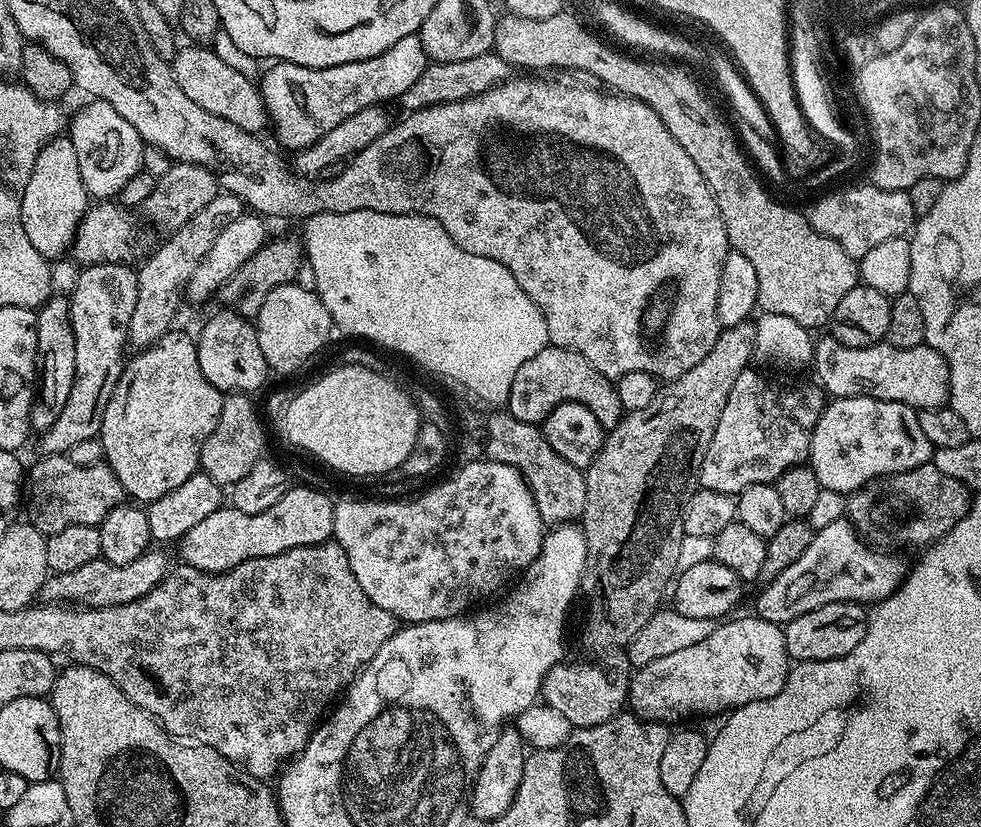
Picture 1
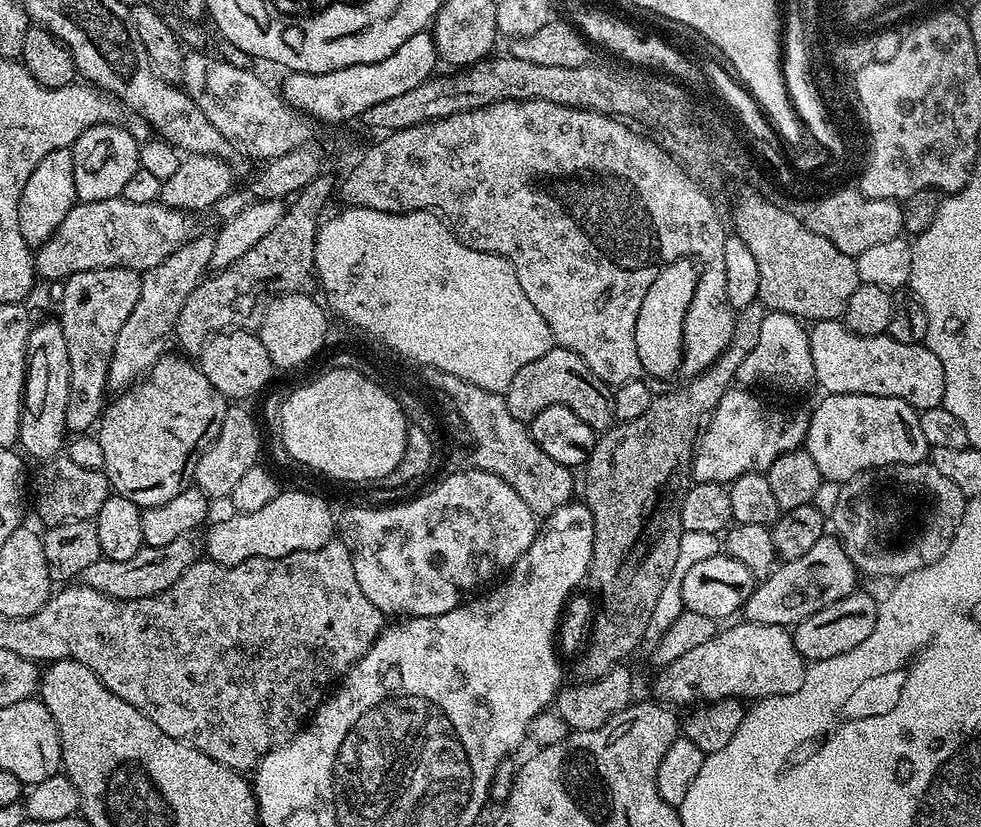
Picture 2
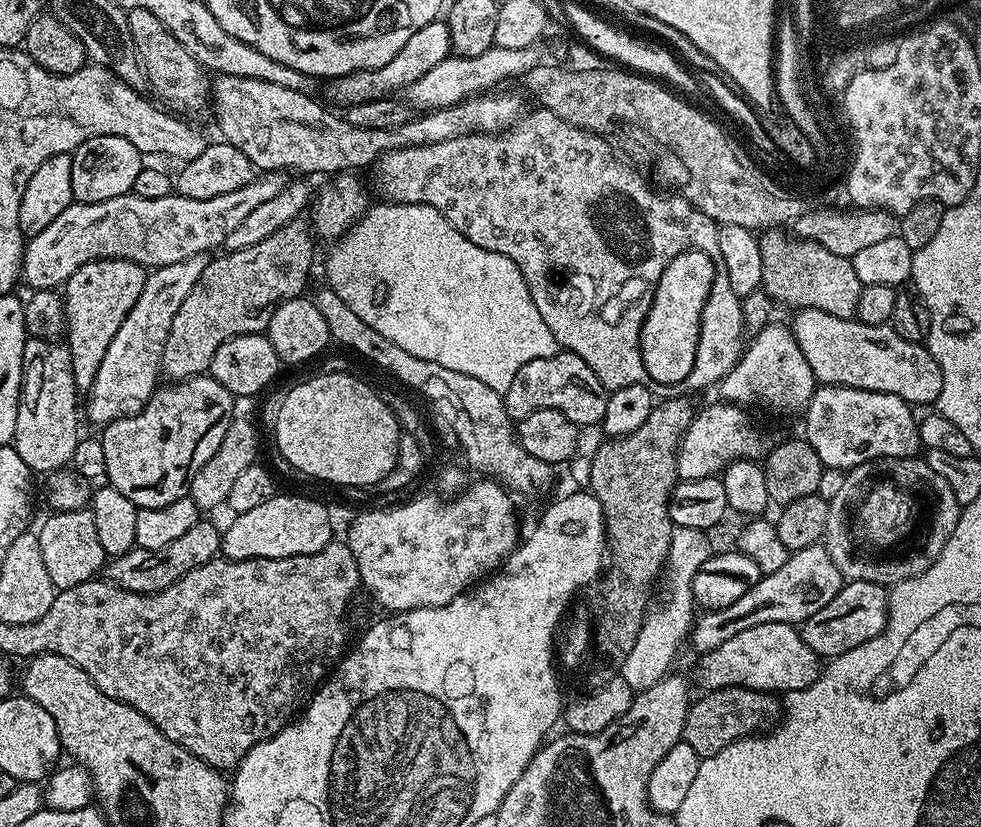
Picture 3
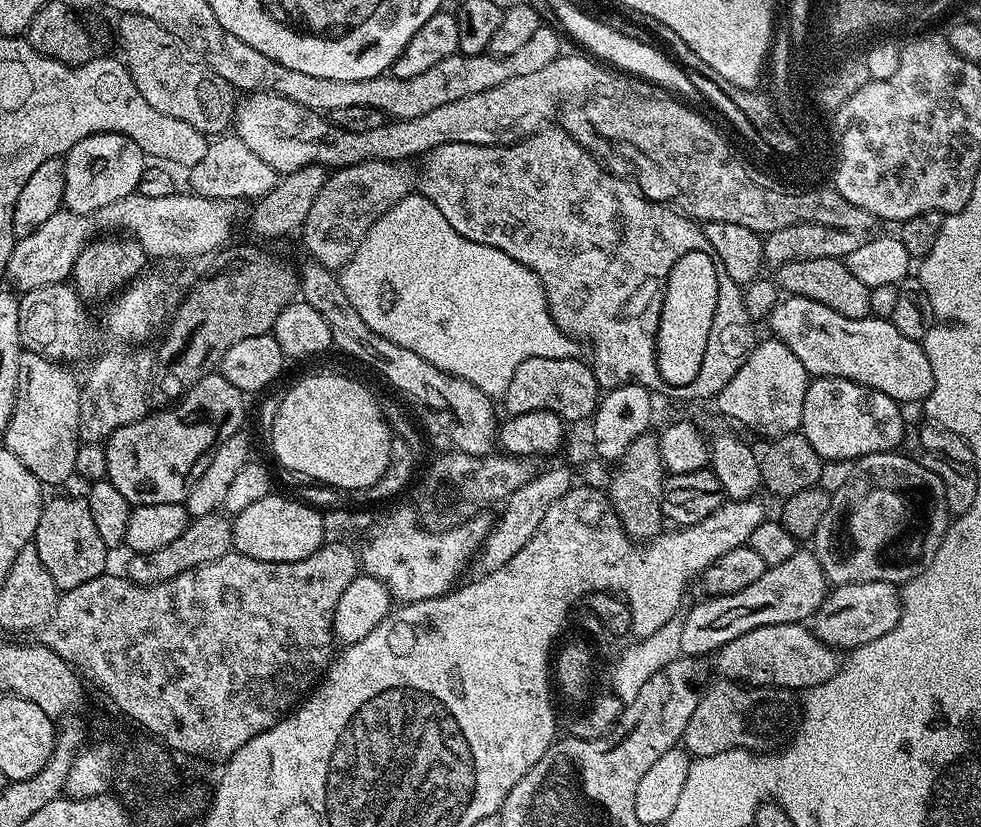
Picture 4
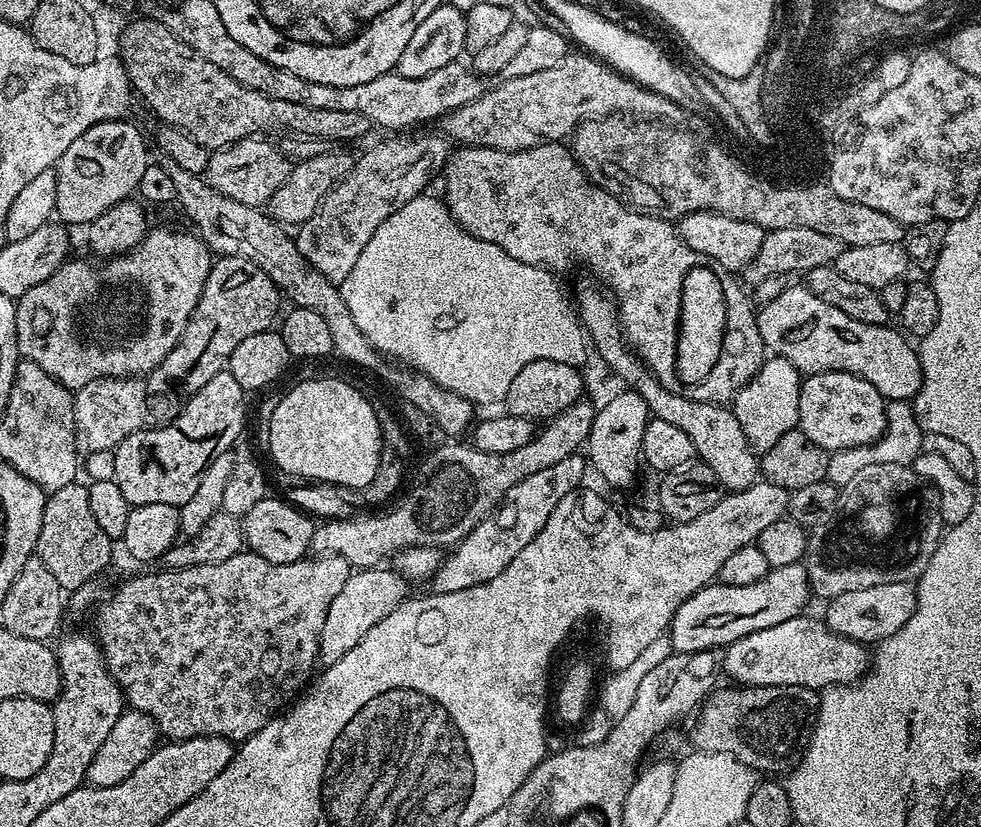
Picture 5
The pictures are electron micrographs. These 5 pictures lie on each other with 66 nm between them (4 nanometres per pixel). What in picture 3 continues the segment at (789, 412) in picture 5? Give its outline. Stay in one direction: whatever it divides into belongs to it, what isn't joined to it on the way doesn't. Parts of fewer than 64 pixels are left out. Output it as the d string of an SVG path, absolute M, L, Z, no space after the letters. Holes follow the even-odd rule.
M770 322L761 332L755 333L740 353L740 361L724 375L723 399L727 403L741 406L757 404L760 408L773 408L776 412L799 413L807 409L818 387L814 370L810 370L810 362L806 362L806 357L802 355L791 327L784 325L783 328L776 323Z

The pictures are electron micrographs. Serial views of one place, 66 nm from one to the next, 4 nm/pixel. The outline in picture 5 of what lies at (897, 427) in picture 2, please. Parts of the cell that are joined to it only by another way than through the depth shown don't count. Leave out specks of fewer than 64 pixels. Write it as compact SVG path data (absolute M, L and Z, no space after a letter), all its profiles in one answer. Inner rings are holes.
M814 372L800 381L798 414L801 432L825 452L837 452L854 446L873 444L887 426L886 401L870 382L849 372Z

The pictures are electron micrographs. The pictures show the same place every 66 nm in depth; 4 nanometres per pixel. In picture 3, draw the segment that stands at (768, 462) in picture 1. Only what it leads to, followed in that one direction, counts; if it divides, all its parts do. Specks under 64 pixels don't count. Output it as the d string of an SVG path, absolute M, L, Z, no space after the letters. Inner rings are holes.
M719 402L712 404L709 408L704 408L695 413L692 418L692 425L684 432L684 437L680 439L680 448L676 452L676 474L680 480L693 480L694 478L706 478L707 476L720 476L729 464L735 460L745 458L760 458L765 455L764 440L760 437L758 429L752 425L752 420L747 416L745 409L739 404L729 404Z

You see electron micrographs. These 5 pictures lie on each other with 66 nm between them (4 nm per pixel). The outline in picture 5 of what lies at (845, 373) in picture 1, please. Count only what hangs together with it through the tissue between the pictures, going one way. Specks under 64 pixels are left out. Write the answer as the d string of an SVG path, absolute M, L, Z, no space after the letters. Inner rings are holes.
M807 286L782 290L774 302L766 302L756 312L756 321L765 349L786 358L801 374L849 372L870 382L888 402L911 401L922 386L920 353L903 331L888 324L858 322L830 302L822 302Z

